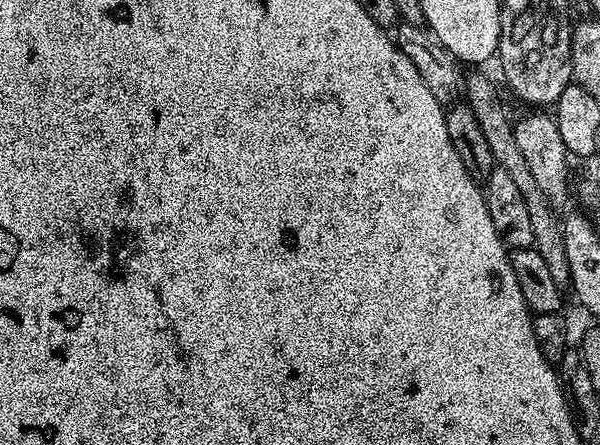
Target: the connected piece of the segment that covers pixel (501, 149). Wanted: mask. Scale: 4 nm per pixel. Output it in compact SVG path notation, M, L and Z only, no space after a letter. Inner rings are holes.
M472 71L472 74L465 76L464 79L465 102L474 111L474 117L478 120L478 125L482 128L482 135L486 138L492 155L493 162L504 171L509 172L513 182L517 185L518 191L522 193L527 210L530 214L530 223L534 230L534 247L537 256L543 260L550 271L557 275L566 275L569 271L569 263L565 257L564 232L559 216L556 217L555 208L549 198L545 195L534 180L522 156L522 151L518 148L518 143L514 139L513 122L502 111L502 105L496 97L496 91L491 81L480 71Z

